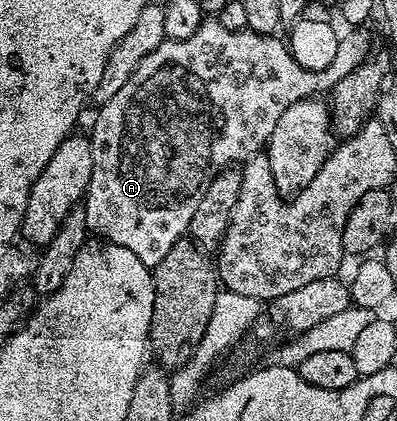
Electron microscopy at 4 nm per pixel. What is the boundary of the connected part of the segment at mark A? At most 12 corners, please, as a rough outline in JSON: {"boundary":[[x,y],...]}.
{"boundary":[[165,38],[90,130],[87,230],[156,267],[334,88],[283,38]]}

